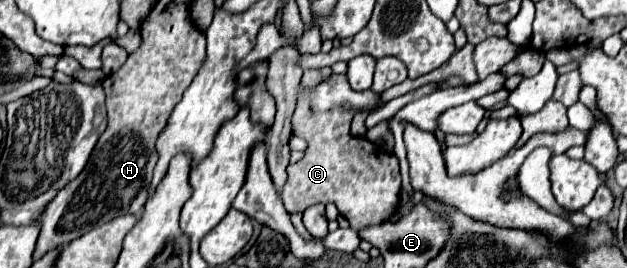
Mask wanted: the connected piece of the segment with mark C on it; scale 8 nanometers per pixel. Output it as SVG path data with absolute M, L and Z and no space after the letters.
M306 97L298 99L292 115L292 133L308 143L304 157L288 165L288 181L280 193L288 213L302 213L314 203L334 203L350 223L352 231L380 225L390 221L400 205L400 163L394 153L388 153L382 145L374 145L364 137L350 133L352 111L344 107L330 109L326 113L310 113Z

